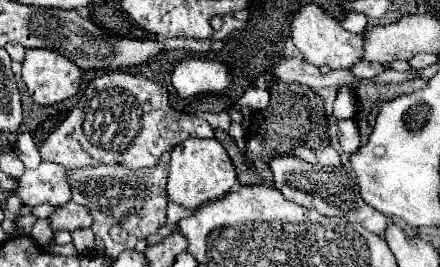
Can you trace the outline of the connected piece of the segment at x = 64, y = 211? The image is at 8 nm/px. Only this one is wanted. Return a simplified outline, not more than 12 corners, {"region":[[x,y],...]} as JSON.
{"region":[[67,202],[49,216],[53,232],[93,224],[85,206]]}

